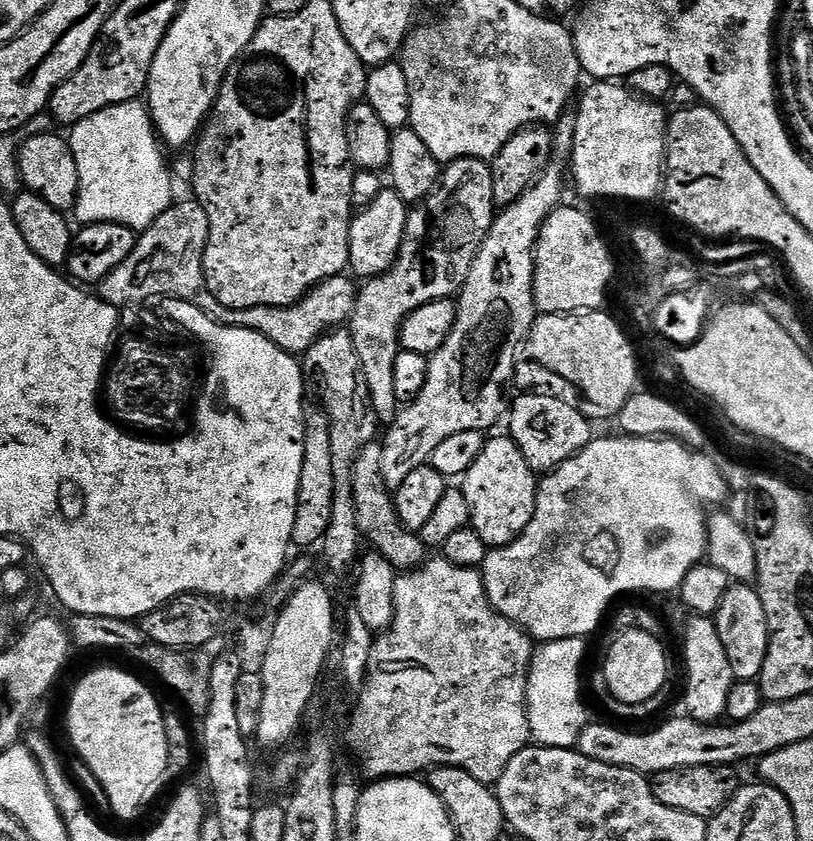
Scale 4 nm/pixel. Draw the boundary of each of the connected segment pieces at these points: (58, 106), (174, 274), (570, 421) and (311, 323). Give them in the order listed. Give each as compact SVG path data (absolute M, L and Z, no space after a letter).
M128 24L116 36L116 45L101 68L88 66L79 74L67 80L52 96L50 112L64 124L75 126L80 121L106 110L115 104L136 102L145 95L152 70L154 49L162 39L154 29L144 29L140 24Z
M186 204L165 213L159 224L155 225L149 233L152 250L133 269L133 266L116 268L110 275L105 276L98 286L100 298L116 307L126 308L126 306L140 304L144 300L148 300L147 302L161 298L184 300L186 296L196 293L200 286L198 278L200 258L198 255L201 254L210 238L210 218L212 219L211 211L205 205L202 206Z
M520 394L515 397L514 405L511 411L511 419L520 420L520 425L516 428L514 439L520 445L525 456L532 461L533 465L552 464L559 466L566 461L572 460L594 439L592 433L592 424L571 404L568 400L559 400L556 396L530 396L534 394Z
M347 275L332 277L313 291L303 302L290 307L258 307L242 310L237 313L237 320L243 327L254 329L256 332L268 336L279 348L293 354L311 353L324 336L339 329L340 324L352 311L358 308L358 288L347 280Z

